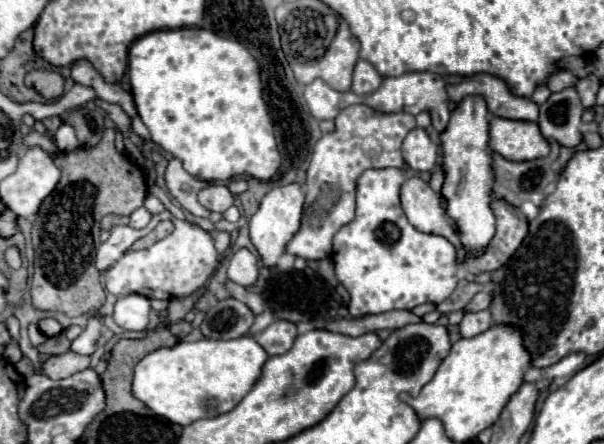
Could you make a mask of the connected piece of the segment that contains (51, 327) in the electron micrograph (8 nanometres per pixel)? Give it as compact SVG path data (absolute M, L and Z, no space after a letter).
M42 318L42 320L38 322L38 328L40 328L40 332L46 334L46 336L58 336L58 334L64 330L64 326L62 326L58 320L54 320L54 318Z

